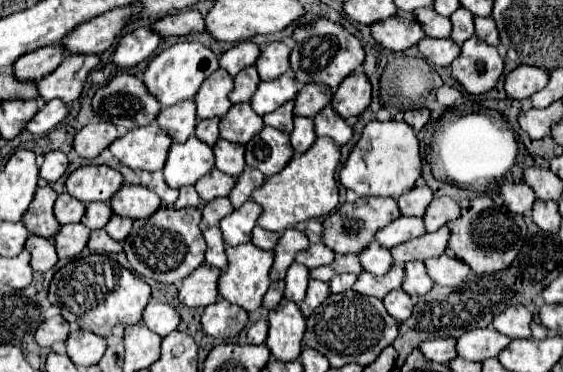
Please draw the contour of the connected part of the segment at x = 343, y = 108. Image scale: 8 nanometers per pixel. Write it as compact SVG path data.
M352 72L348 78L344 78L344 82L340 82L340 86L334 90L332 94L332 102L330 106L342 116L342 118L350 118L350 116L360 116L368 104L370 104L370 92L372 86L366 78L366 74L362 72Z

